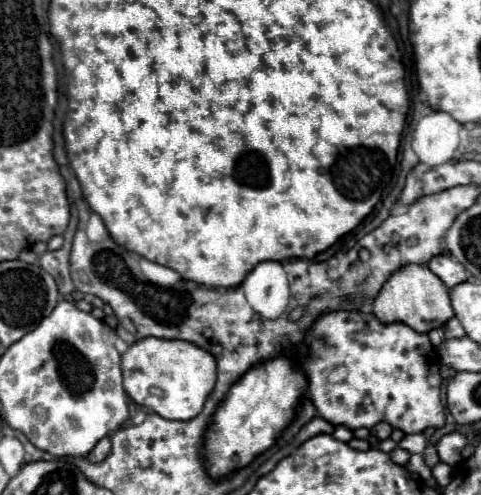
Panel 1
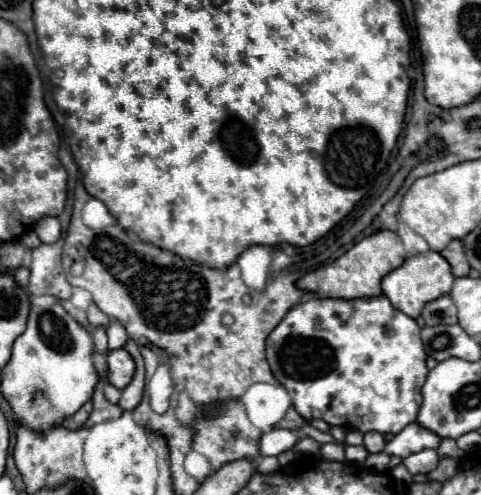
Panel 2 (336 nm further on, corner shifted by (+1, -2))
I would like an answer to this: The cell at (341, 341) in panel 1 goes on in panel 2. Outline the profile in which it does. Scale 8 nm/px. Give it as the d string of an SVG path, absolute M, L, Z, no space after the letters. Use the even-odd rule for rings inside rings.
M376 295L376 297L364 297L364 299L332 299L332 297L310 297L306 303L298 305L298 307L292 307L288 311L288 315L280 321L280 325L270 333L270 337L266 339L266 357L268 357L268 363L270 363L270 369L274 373L274 377L278 379L278 383L282 383L286 387L286 391L290 393L292 397L292 403L294 403L294 409L306 419L322 419L326 421L328 425L350 425L352 429L358 429L362 433L366 431L378 431L382 435L386 433L400 433L406 425L410 425L412 421L416 421L418 417L418 407L422 405L422 383L426 381L426 371L428 371L428 365L426 365L426 351L422 347L422 337L420 337L420 327L418 323L404 315L402 311L394 309L392 303L388 301L386 295Z

